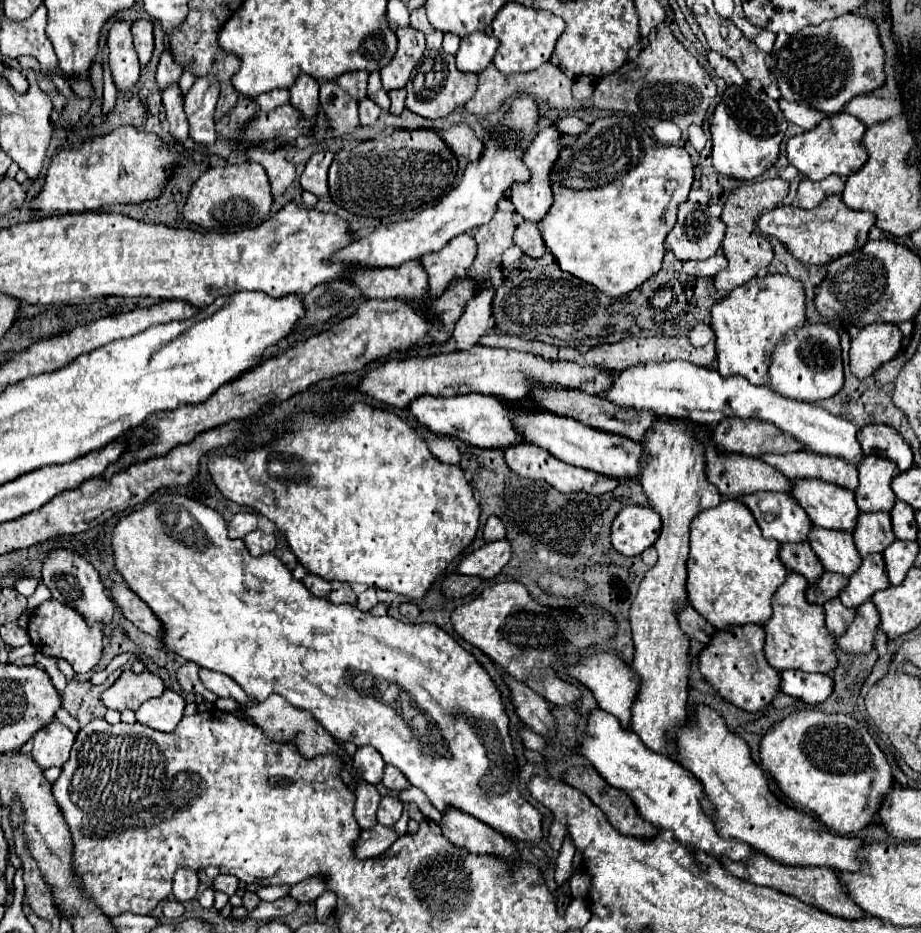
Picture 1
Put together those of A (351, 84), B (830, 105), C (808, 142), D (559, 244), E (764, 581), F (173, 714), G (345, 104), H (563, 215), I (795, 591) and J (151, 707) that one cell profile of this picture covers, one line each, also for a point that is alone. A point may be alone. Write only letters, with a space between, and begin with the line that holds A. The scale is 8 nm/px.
A
B
C
D H
E
F J
G
I

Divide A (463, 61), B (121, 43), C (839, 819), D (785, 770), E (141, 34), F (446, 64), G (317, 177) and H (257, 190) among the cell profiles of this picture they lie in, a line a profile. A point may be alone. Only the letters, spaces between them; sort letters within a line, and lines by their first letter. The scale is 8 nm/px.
A
B
C D
E
F
G
H

